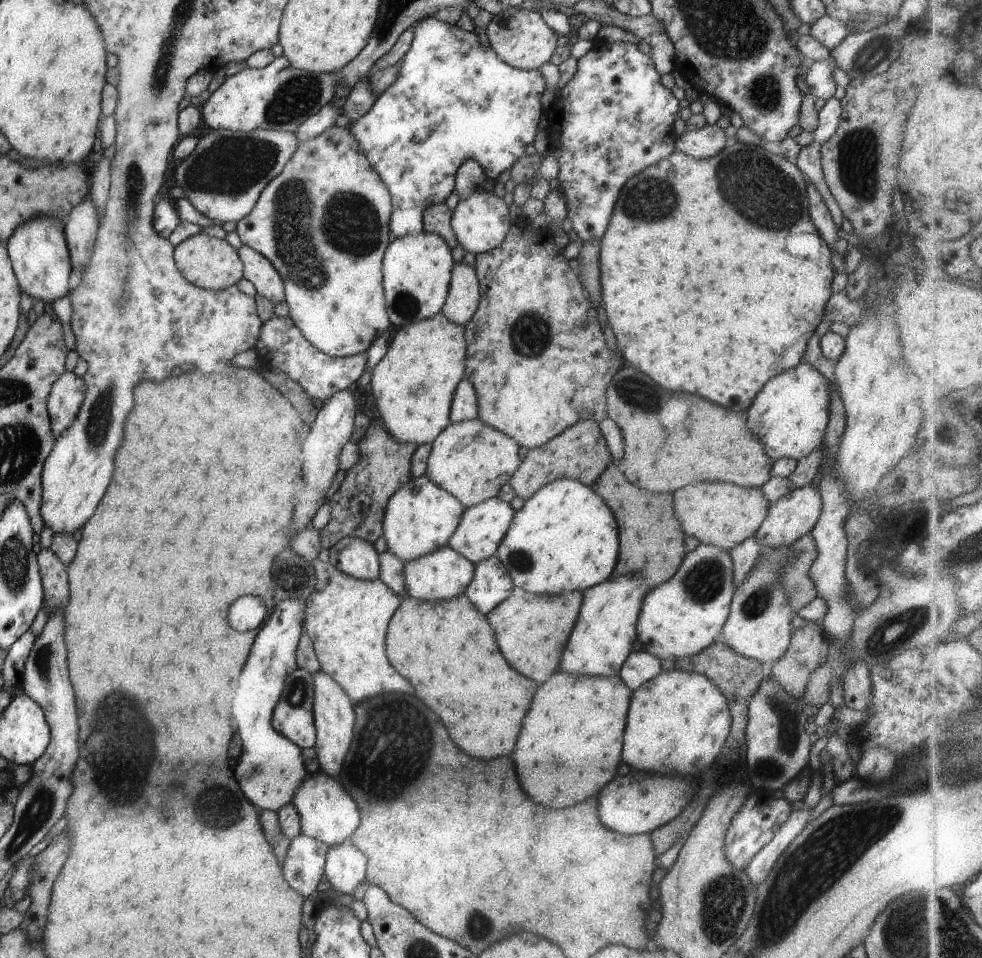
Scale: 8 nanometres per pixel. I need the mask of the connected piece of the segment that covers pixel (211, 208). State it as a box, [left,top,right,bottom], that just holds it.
[173,129,298,224]

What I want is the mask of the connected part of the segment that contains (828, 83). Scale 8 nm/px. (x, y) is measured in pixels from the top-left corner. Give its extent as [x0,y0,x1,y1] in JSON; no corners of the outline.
[804,56,835,100]

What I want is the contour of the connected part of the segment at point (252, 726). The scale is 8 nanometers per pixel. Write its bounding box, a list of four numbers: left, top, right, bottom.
[231,599,308,812]

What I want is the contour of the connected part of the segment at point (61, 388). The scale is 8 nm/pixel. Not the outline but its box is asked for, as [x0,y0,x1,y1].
[46,370,83,440]

